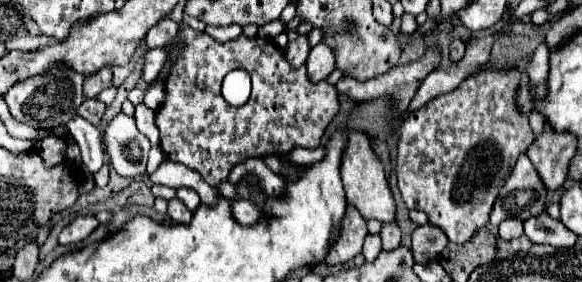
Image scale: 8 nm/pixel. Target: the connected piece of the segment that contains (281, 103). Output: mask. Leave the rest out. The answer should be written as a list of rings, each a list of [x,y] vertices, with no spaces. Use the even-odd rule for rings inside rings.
[[[188,26],[182,30],[180,36],[184,38],[184,50],[176,58],[164,82],[166,98],[156,112],[156,126],[160,130],[160,148],[168,160],[184,164],[190,170],[196,170],[204,178],[204,182],[208,182],[210,186],[218,186],[228,178],[228,172],[238,162],[244,162],[248,158],[260,158],[266,156],[268,152],[286,154],[296,146],[316,148],[320,144],[326,126],[332,122],[334,114],[338,112],[336,88],[328,86],[326,80],[322,84],[312,84],[306,76],[304,66],[292,70],[290,64],[284,60],[282,52],[274,46],[270,38],[240,36],[236,40],[220,44],[214,38],[198,34]],[[236,68],[250,72],[252,78],[250,100],[240,108],[228,106],[220,94],[224,76]]]

